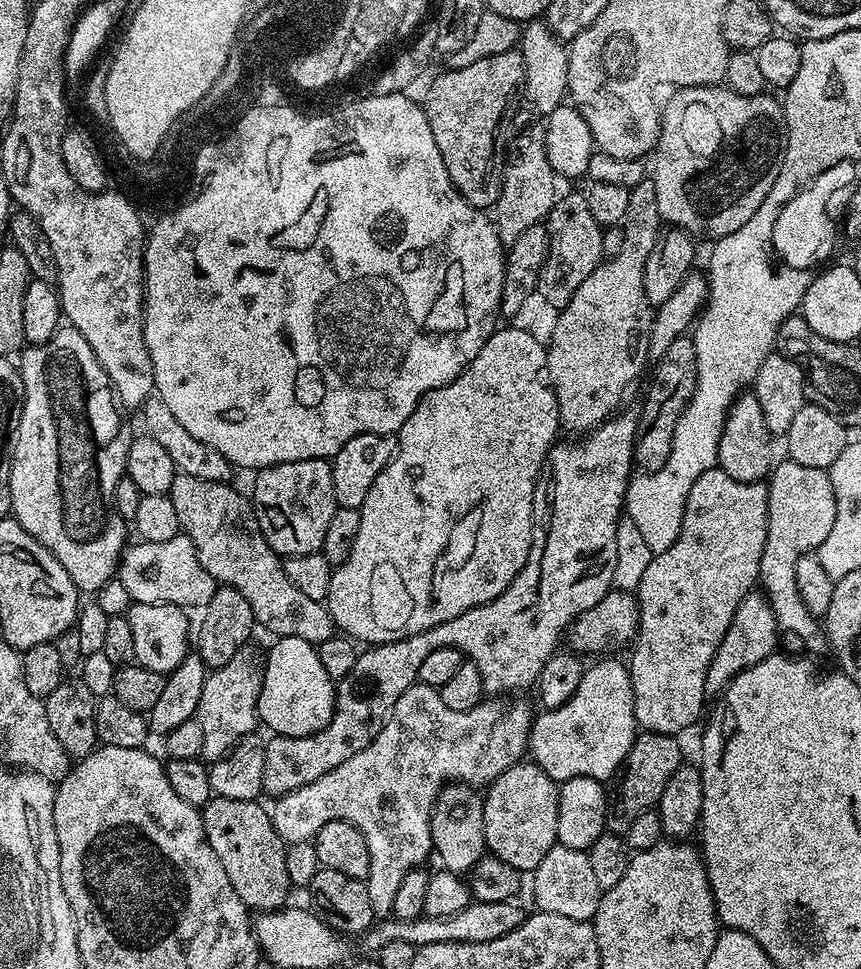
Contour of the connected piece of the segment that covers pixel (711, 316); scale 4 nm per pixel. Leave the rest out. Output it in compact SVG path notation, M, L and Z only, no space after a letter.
M775 195L762 198L762 206L754 210L750 222L746 226L738 226L734 234L726 234L722 239L711 245L712 257L708 260L706 275L708 278L708 299L694 325L696 340L696 357L698 358L698 382L686 410L682 410L682 418L678 418L678 426L674 426L674 446L670 446L670 458L666 458L666 466L657 472L633 475L628 482L628 492L624 495L624 512L638 526L643 541L655 554L670 550L674 542L680 537L686 502L690 498L690 490L706 470L717 467L718 464L718 442L722 438L724 423L728 417L728 411L736 397L745 391L744 388L753 383L762 366L762 362L773 351L776 342L776 331L778 326L787 315L778 310L776 306L768 304L762 296L766 274L770 276L770 282L778 278L776 268L770 268L768 256L764 251L770 247L770 225L776 220L778 211L778 200Z

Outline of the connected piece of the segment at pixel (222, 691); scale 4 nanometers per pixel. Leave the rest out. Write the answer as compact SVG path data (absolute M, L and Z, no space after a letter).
M246 643L226 662L226 666L211 669L202 686L202 698L198 698L195 719L202 726L202 750L200 756L211 762L222 758L244 736L253 735L258 728L258 698L264 681L265 657L258 649Z

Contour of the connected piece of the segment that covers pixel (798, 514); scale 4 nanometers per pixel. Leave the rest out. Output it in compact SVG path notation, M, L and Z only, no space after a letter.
M784 458L773 467L767 477L768 486L768 529L766 546L760 559L759 587L767 596L770 606L776 614L779 631L793 636L800 644L808 648L825 647L826 636L818 625L817 617L806 610L798 594L798 581L794 578L794 566L798 558L808 552L819 549L830 534L836 517L836 499L834 486L827 471L814 466L802 466L798 462Z

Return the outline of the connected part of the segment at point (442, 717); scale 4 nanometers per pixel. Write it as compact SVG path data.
M419 682L410 685L402 698L394 702L394 710L366 750L358 750L354 758L342 762L342 766L334 766L334 770L330 770L330 774L322 774L318 782L287 792L273 803L276 805L271 805L274 830L278 830L278 834L284 838L285 845L290 845L315 841L318 830L322 830L326 822L345 820L360 829L370 850L370 870L366 883L370 890L372 914L376 918L387 917L394 906L394 897L398 895L398 886L402 886L404 879L423 865L420 863L428 855L433 855L430 818L440 789L449 782L473 786L493 784L506 769L525 759L534 712L524 704L504 702L500 698L488 698L470 710L459 712L450 710L450 706L442 702L437 689Z

